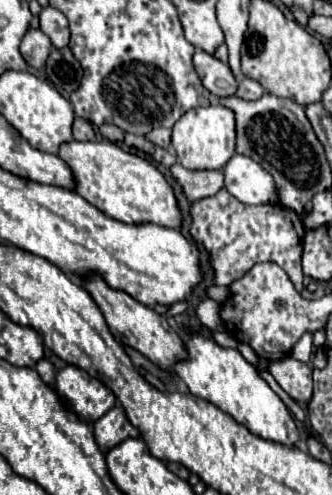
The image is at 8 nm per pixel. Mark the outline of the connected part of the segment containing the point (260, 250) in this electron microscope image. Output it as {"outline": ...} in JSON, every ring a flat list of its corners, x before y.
{"outline":[[221,188,221,192,207,196,205,200,195,200,191,202,189,208,191,214,191,228,189,234,191,238,199,244,203,244,203,248,209,254,209,264,213,268,213,282,217,286,229,286,231,282,239,280,241,276,245,276,245,272,249,272,249,268,253,268,259,262,275,262,279,264,287,276,291,278,291,282,295,284,297,292,303,290,303,272,301,272,301,244,303,244,303,220,291,210,285,208,281,204,257,204,257,206,247,206,243,202,239,202,237,198,233,198,225,188]]}

